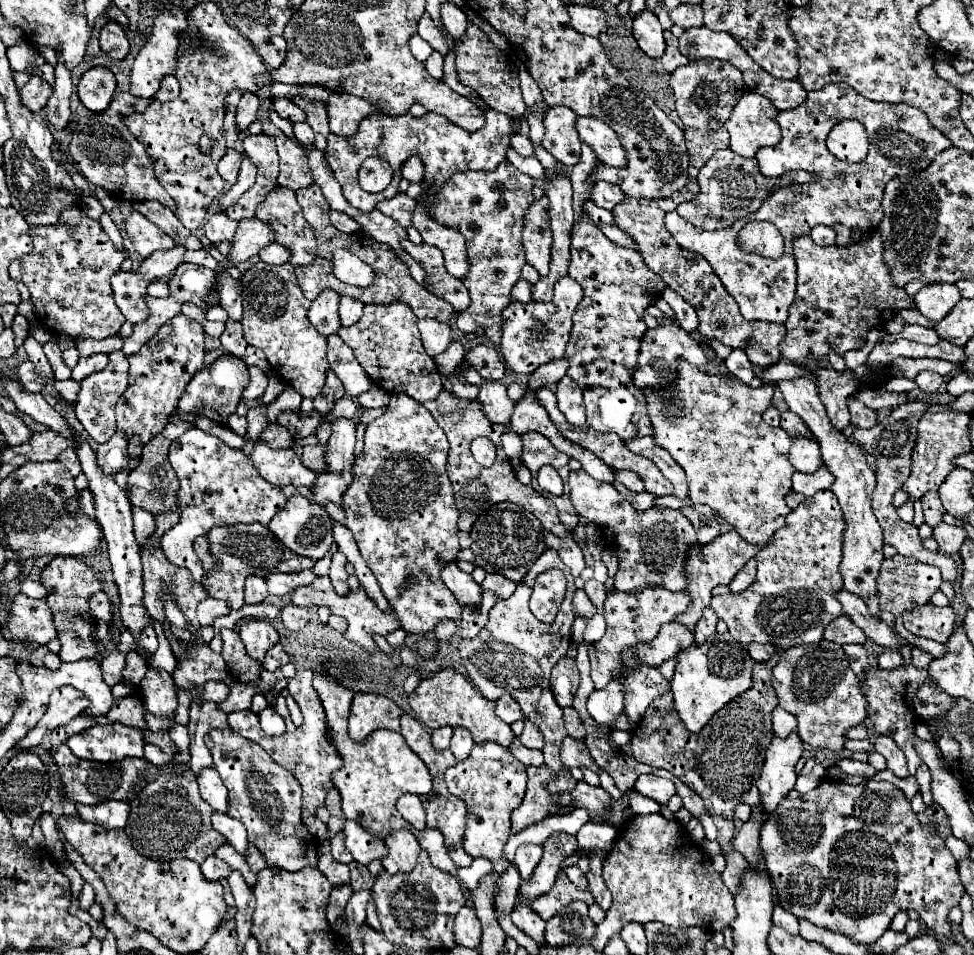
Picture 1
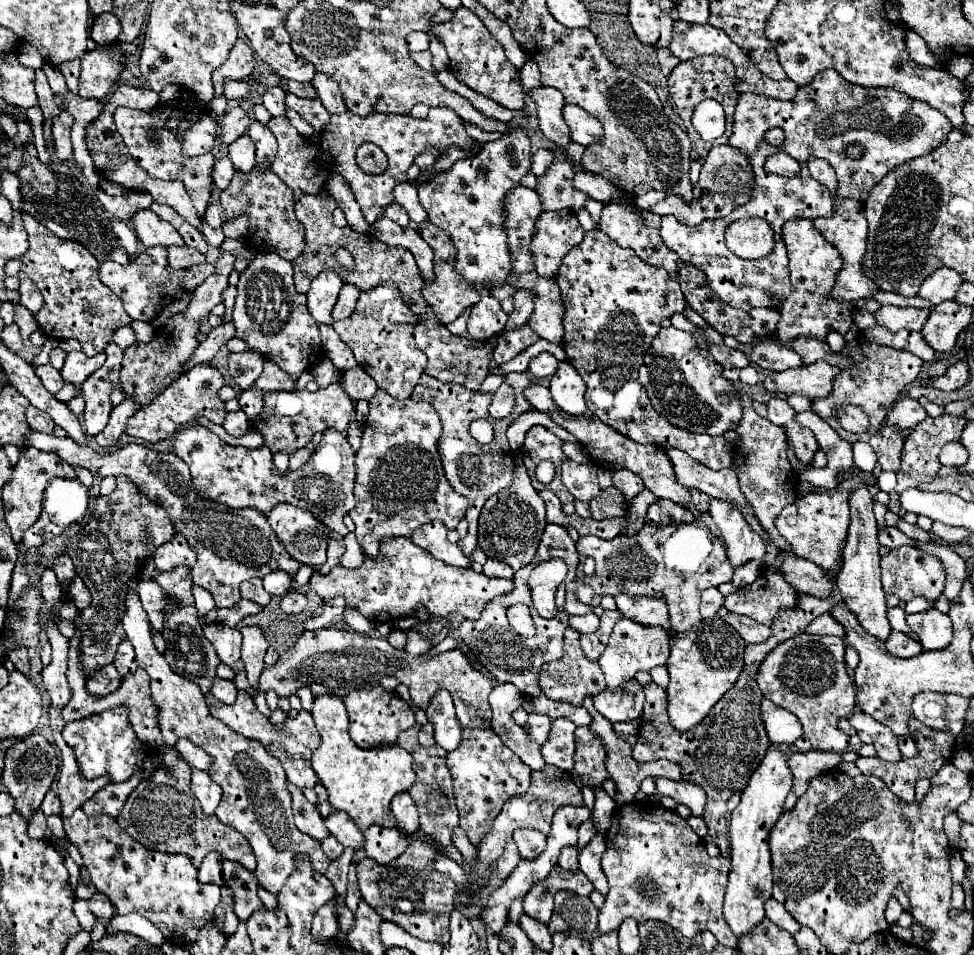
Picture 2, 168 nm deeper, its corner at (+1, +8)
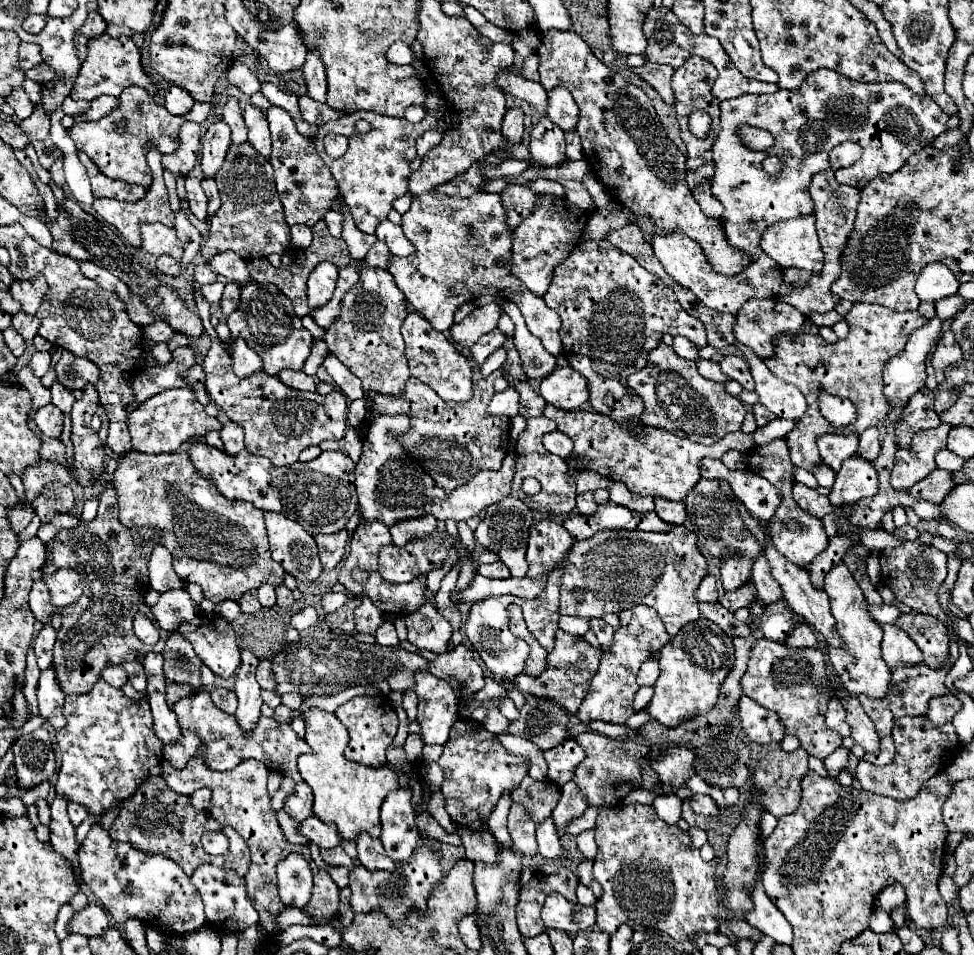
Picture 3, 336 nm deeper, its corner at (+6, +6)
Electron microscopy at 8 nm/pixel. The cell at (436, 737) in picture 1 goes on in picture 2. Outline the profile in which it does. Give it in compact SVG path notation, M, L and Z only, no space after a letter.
M424 724L422 728L420 728L420 732L418 732L418 742L422 744L422 746L434 746L434 728L432 728L432 724Z

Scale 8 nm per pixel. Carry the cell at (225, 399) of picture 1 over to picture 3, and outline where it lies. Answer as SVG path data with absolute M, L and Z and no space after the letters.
M173 388L163 390L157 396L149 398L141 406L137 406L127 416L127 426L131 434L133 450L145 452L145 454L161 454L161 452L175 452L181 442L195 440L209 430L221 430L221 422L213 416L207 416L205 406L199 404L193 388Z

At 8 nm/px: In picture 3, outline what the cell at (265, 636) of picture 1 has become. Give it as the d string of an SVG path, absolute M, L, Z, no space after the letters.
M241 650L241 666L237 670L237 680L235 680L235 694L239 698L237 706L237 722L241 724L243 730L253 730L257 720L259 720L259 708L263 704L261 700L261 688L255 678L255 668L257 668L257 656L251 650Z

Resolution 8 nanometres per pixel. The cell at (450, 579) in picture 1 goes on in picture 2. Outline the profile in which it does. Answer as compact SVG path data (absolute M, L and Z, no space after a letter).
M430 522L426 526L420 526L418 530L414 530L414 536L410 536L410 540L422 550L430 552L436 560L446 562L448 566L470 566L462 550L456 544L448 542L446 526L442 526L442 522Z

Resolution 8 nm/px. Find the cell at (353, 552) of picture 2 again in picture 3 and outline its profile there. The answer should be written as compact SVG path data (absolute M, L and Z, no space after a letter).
M359 594L357 598L361 600L361 604L355 608L355 630L365 634L375 634L375 630L383 622L381 612L377 612L367 594Z

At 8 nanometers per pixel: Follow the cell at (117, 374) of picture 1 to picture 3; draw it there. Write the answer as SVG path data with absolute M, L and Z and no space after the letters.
M87 384L83 388L83 398L75 402L71 410L73 418L73 430L71 440L75 446L75 478L81 486L89 486L93 478L101 476L105 466L105 448L97 436L97 432L91 428L91 418L97 410L99 396L93 384Z

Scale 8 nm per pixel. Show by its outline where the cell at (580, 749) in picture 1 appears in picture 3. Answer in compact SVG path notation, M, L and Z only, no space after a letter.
M583 732L575 738L575 742L585 750L585 760L575 768L575 784L583 792L589 806L601 804L617 804L621 802L631 790L639 788L641 772L637 768L637 758L647 756L647 746L641 742L631 740L611 740L597 732Z

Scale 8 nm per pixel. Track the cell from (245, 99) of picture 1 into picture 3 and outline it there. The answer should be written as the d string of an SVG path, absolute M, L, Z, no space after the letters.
M215 120L211 126L207 126L207 130L203 132L203 148L201 148L201 168L205 176L215 176L217 170L221 168L227 150L231 146L229 142L229 128L223 120Z

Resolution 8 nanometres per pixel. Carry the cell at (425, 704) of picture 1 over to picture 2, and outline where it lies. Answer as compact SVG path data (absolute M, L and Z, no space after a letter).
M322 628L316 632L304 632L294 648L290 648L286 654L278 658L278 662L272 668L266 668L260 678L260 688L252 690L252 686L246 680L246 672L236 674L234 684L238 690L246 690L250 694L276 690L278 696L292 696L302 686L324 684L326 688L348 688L356 690L368 684L378 682L384 676L396 678L400 684L406 684L412 696L412 702L420 706L422 710L430 704L434 692L438 688L446 688L456 706L456 714L462 726L468 728L490 728L490 704L488 696L494 690L494 680L488 674L478 672L464 650L448 650L444 654L438 654L434 658L426 656L410 656L406 650L398 650L390 646L386 638L370 638L368 634L360 634L354 630L338 630L338 628Z

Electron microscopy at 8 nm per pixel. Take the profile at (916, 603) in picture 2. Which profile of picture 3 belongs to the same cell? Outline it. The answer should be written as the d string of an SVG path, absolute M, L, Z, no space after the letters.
M867 604L867 608L869 608L869 612L871 612L871 616L879 622L879 624L893 624L903 612L897 608L897 606L883 606L883 608L871 608L869 604Z

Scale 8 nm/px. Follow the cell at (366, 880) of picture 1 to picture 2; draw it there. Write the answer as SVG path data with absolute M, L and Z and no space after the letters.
M350 866L350 874L348 874L348 896L346 896L346 906L354 912L358 908L360 902L360 890L358 890L358 882L356 882L356 866Z

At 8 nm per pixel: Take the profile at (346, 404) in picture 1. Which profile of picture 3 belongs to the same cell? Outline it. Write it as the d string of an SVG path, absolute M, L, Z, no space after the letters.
M211 332L211 348L203 358L205 384L211 400L221 408L229 420L237 422L245 430L245 448L251 454L269 458L275 466L291 466L299 460L299 452L321 440L341 440L347 428L347 398L333 390L327 396L317 392L293 390L269 376L267 372L255 372L249 378L237 378L231 370L231 356L221 346L217 332Z

